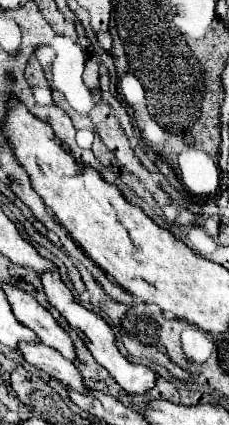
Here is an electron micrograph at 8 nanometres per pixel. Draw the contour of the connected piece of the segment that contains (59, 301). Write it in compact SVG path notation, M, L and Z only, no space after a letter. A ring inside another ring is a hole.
M43 271L43 273L41 273L41 283L43 283L43 291L45 291L45 295L47 295L47 301L65 317L65 321L71 325L71 329L83 339L85 347L87 347L89 353L95 357L95 361L97 361L99 365L103 365L127 393L143 395L143 393L147 393L149 389L153 389L153 385L155 385L155 381L157 381L157 375L155 375L149 367L145 367L145 365L129 363L129 361L119 353L119 349L117 349L117 345L115 345L115 337L113 337L111 327L109 327L99 315L95 315L93 311L85 309L83 305L79 305L79 303L73 299L71 291L67 289L67 285L65 285L65 283L61 281L61 277L59 277L59 271Z

